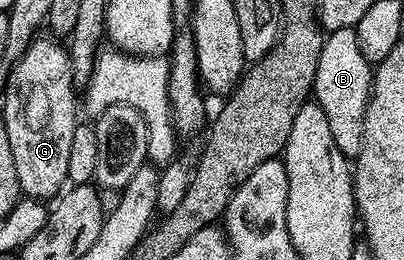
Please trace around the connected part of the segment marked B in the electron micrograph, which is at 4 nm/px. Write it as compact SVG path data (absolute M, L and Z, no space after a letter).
M356 28L335 30L325 36L311 96L319 106L323 106L323 114L327 114L335 146L350 158L357 157L363 150L363 122L369 91L373 88L374 71L374 65L369 64L367 58L363 58L363 50L359 50Z

